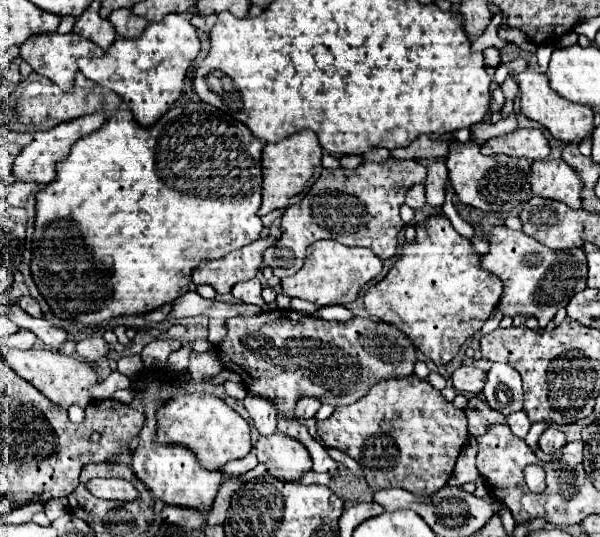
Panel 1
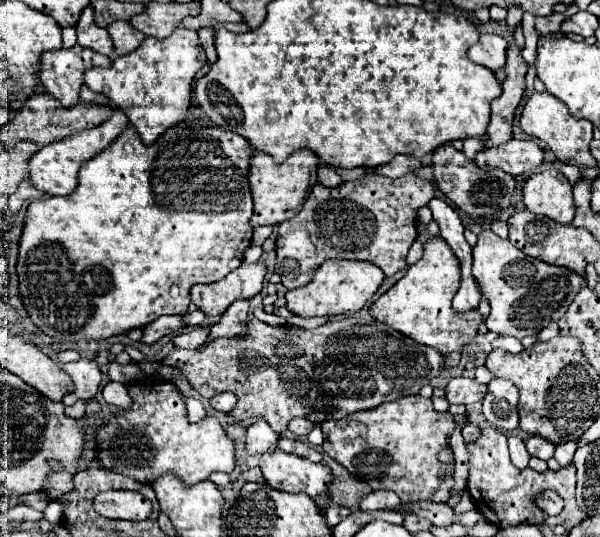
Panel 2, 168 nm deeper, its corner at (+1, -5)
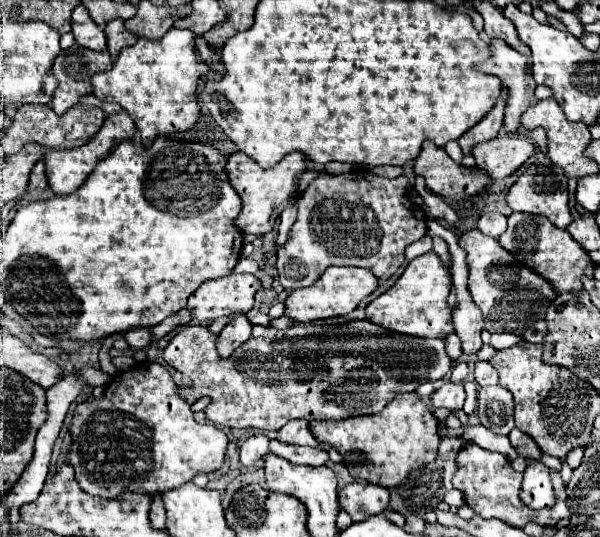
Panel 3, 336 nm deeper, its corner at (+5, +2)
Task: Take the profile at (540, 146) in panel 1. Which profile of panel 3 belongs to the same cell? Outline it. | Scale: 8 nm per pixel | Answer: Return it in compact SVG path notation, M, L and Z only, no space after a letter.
M516 134L500 136L472 148L476 166L486 170L496 180L516 172L534 152L536 146L530 140Z

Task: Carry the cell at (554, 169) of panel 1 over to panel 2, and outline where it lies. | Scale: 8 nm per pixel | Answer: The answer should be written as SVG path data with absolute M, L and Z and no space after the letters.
M548 167L530 175L522 187L522 201L528 211L546 215L562 225L568 225L574 219L576 207L572 185L558 167Z

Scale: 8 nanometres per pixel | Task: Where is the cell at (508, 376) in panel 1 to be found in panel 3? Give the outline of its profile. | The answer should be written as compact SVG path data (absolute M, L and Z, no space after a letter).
M484 386L478 390L476 414L480 422L496 434L510 434L514 428L514 400L502 386Z

